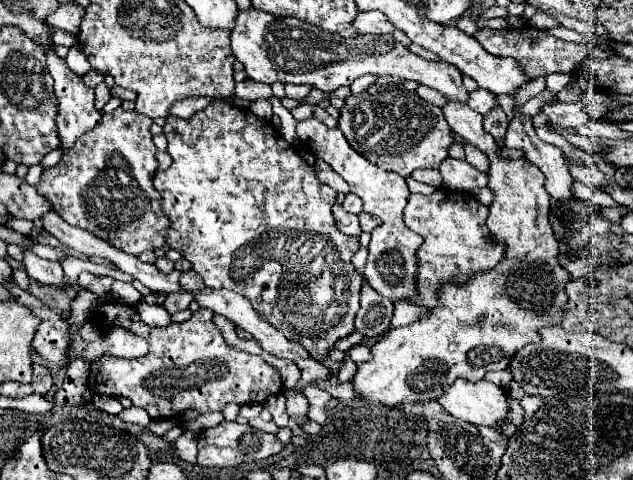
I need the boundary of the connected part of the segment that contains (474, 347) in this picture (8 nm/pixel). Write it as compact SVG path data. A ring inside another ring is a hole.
M449 100L443 106L443 114L453 132L457 132L463 140L471 142L475 148L489 156L489 188L493 188L495 200L489 206L487 228L491 230L491 236L505 246L505 254L501 262L489 272L475 272L473 278L465 282L445 282L437 290L439 302L435 308L429 308L425 316L409 326L391 328L389 332L385 332L385 336L381 336L381 340L377 340L377 344L371 346L373 360L357 364L357 374L353 378L357 394L365 398L371 406L397 406L405 402L433 400L439 398L445 386L451 386L457 376L475 382L481 380L489 370L507 370L513 354L517 354L525 344L541 340L539 330L543 326L559 326L561 316L565 316L565 284L573 278L557 262L559 242L549 224L551 200L543 186L545 178L541 176L541 170L527 158L499 158L499 148L493 136L487 136L487 132L483 130L483 116L473 112L467 104L457 104Z

